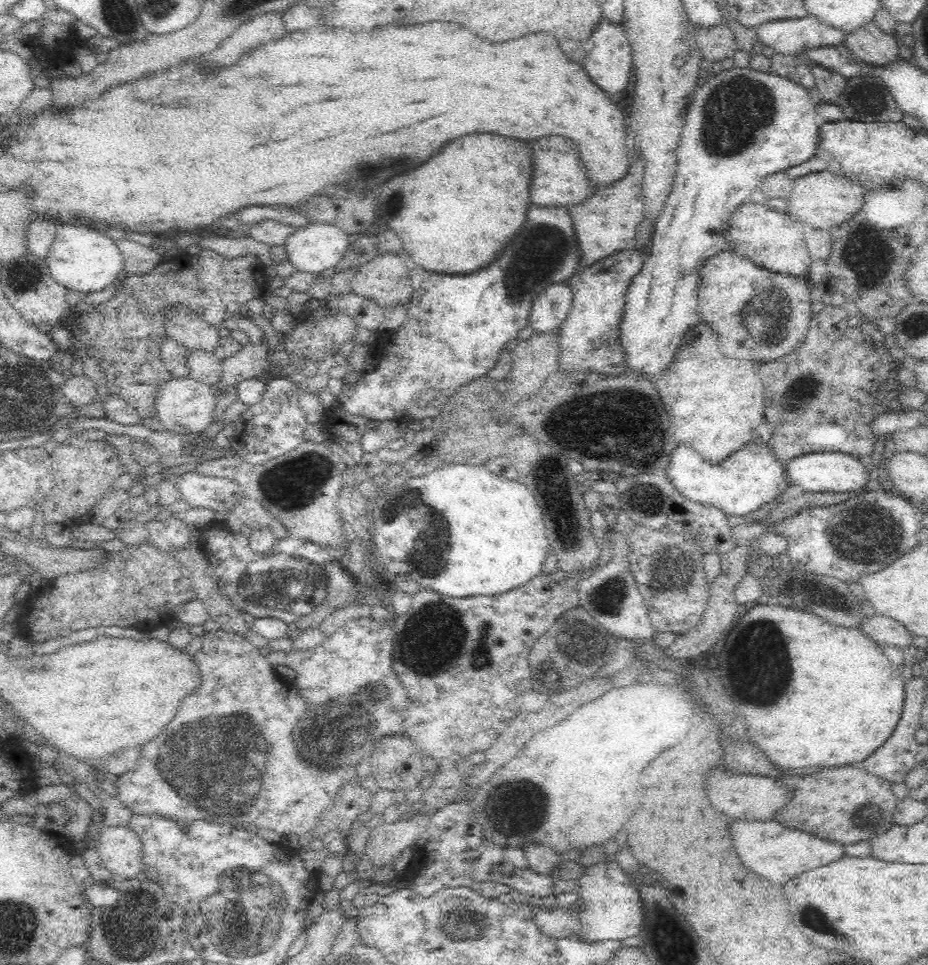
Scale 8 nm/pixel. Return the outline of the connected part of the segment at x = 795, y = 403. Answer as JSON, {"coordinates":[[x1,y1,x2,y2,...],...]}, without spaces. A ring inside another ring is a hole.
{"coordinates":[[838,318,838,326,842,326,842,334,838,334,838,338,830,338,830,342,826,342,826,338,822,338,822,342,810,342,808,334,792,354,760,366,760,374,766,386,766,418,772,425,772,438,768,445,774,451,774,456,782,461,788,462,797,456,818,452,844,452,858,458,858,454,868,454,874,450,877,436,870,430,870,424,876,418,886,412,909,411,898,402,896,389,903,386,897,374,904,366,897,366,891,354,884,349,887,337,883,335,878,343,868,334,868,339,864,341,860,330,850,330,846,318]]}

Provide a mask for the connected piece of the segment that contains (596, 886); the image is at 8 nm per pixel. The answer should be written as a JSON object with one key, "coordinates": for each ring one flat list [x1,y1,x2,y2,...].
{"coordinates":[[604,860,586,867,574,892,579,896,576,906,580,909,580,925,584,939,592,943,622,941,640,934,640,928,644,925,642,899,616,860]]}

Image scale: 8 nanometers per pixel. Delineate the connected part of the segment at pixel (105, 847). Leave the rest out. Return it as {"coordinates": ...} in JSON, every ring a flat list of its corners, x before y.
{"coordinates":[[129,825,99,830,98,855,102,864,117,875,117,879,134,878,144,869,143,845]]}

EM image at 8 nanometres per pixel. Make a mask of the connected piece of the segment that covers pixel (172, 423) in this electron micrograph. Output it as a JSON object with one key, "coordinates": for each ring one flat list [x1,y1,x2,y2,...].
{"coordinates":[[176,378,166,382,159,387,155,394,155,409,157,419,164,426,164,429,181,436,195,436,195,433,203,431,211,422,214,416,214,409,217,400,214,390,203,383,192,378]]}

